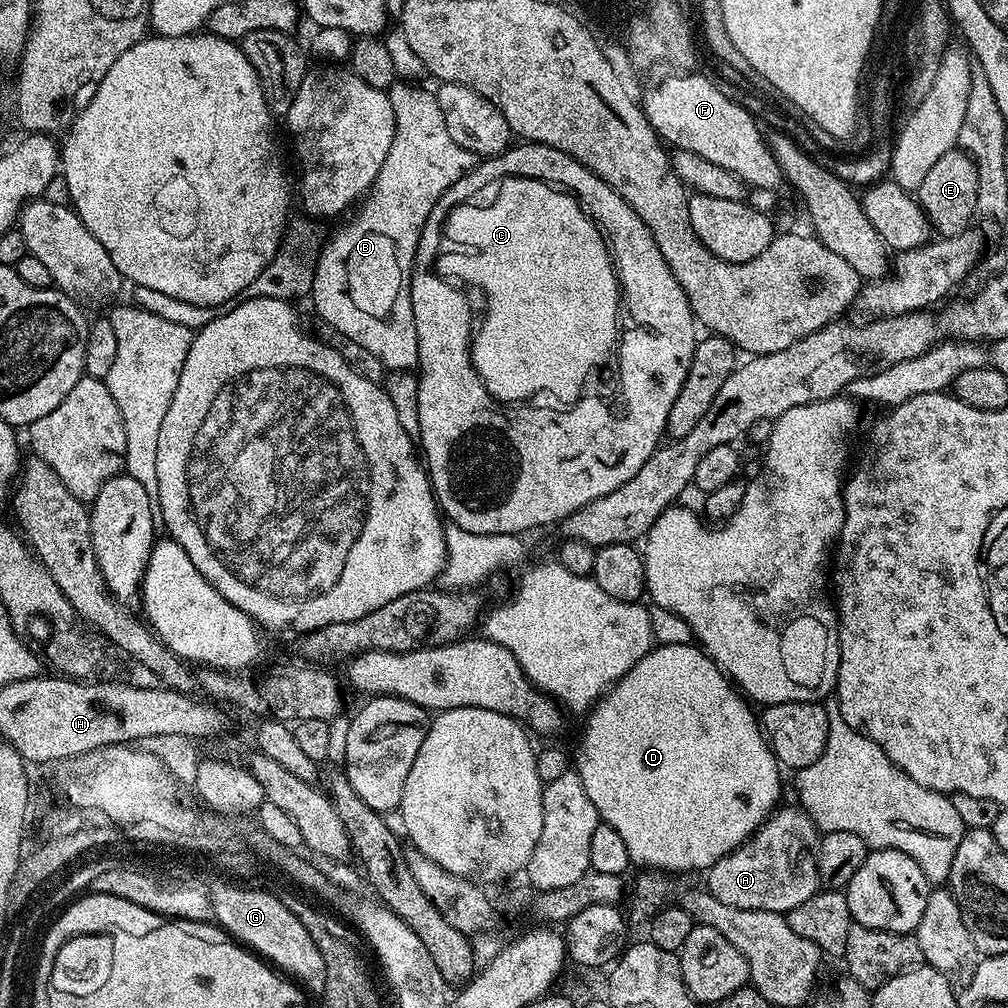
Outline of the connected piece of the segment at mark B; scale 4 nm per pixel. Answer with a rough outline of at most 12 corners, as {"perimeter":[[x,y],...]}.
{"perimeter":[[387,89],[390,154],[319,249],[324,324],[385,369],[420,362],[420,235],[478,163],[435,91]]}

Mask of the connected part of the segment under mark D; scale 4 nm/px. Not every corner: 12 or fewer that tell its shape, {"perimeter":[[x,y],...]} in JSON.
{"perimeter":[[695,643],[587,713],[574,771],[640,870],[711,868],[781,765]]}

